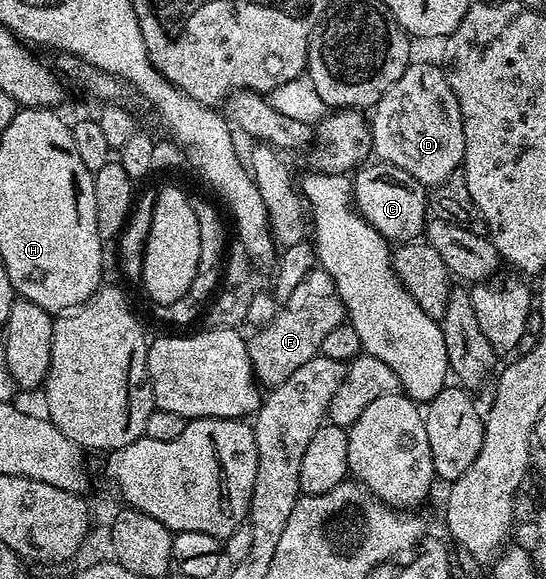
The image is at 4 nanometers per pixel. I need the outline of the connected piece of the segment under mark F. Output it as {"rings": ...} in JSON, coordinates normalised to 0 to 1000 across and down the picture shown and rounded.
{"rings":[[[577,461],[542,496],[535,516],[471,570],[474,575],[465,584],[456,584],[454,613],[474,667],[500,668],[520,661],[538,641],[557,634],[557,627],[588,611],[593,584],[634,553],[634,527],[621,516],[612,485],[588,461]]]}

